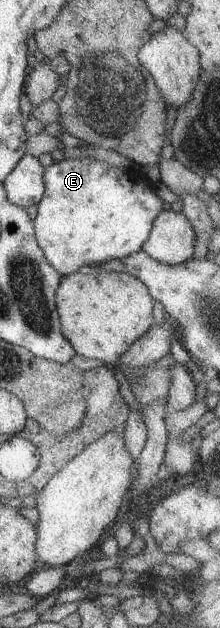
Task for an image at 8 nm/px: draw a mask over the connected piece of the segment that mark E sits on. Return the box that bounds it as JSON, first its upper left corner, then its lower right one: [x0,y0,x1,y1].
[34,159,162,275]

